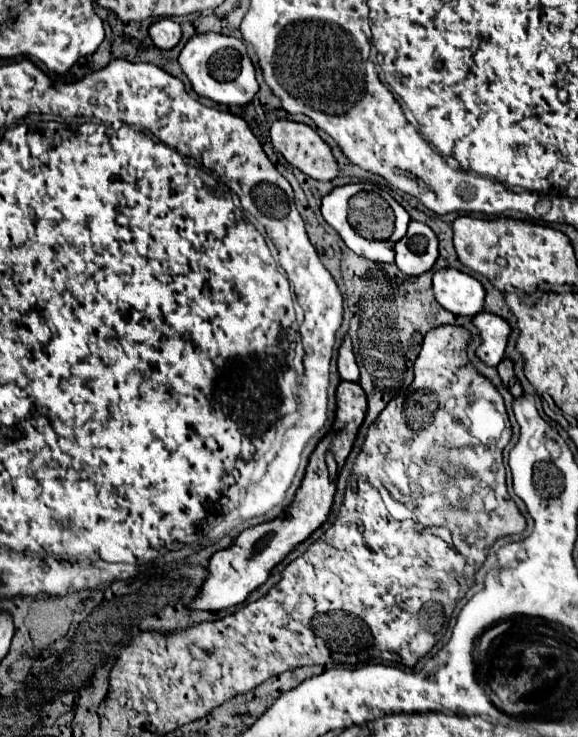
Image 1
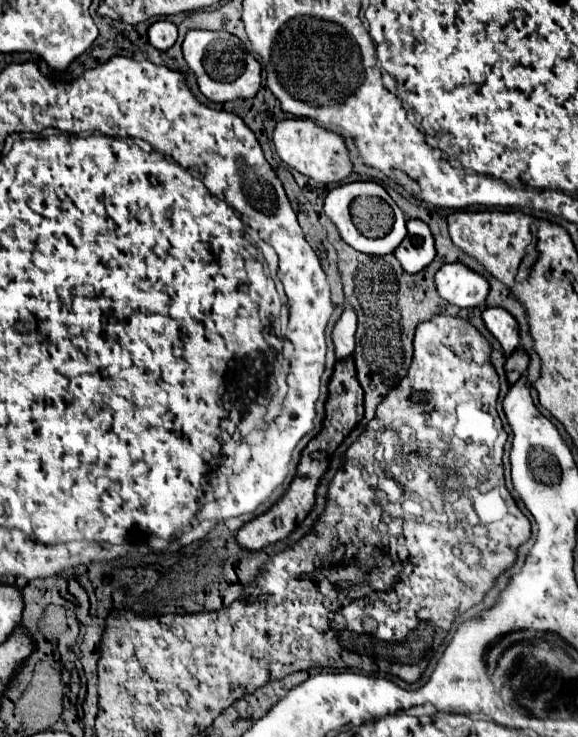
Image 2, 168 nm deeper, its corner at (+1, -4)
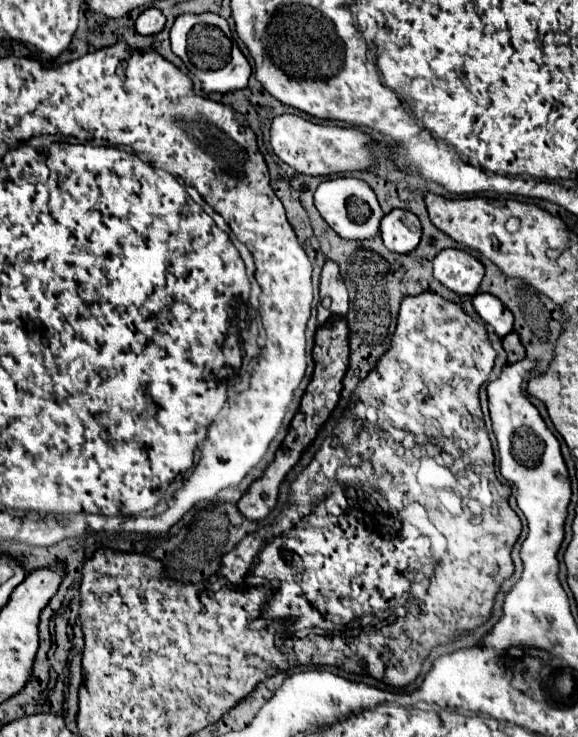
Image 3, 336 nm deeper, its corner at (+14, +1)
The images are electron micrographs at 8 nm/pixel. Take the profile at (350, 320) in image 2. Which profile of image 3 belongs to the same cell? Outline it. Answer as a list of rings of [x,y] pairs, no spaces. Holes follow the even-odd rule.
[[[325,262],[321,272],[321,302],[317,306],[317,324],[325,324],[333,316],[345,316],[347,302],[347,288],[341,280],[339,266],[335,262]]]

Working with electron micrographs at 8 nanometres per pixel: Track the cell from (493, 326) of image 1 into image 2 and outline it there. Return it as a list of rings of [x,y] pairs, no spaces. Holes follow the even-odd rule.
[[[486,307],[482,311],[482,319],[484,319],[488,331],[500,341],[504,355],[510,355],[520,343],[518,323],[514,321],[514,317],[502,307]]]

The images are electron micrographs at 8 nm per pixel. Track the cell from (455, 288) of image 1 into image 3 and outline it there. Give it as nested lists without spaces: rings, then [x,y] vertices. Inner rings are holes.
[[[457,248],[441,250],[433,258],[433,278],[463,296],[473,296],[479,292],[483,272],[485,270],[477,258]]]

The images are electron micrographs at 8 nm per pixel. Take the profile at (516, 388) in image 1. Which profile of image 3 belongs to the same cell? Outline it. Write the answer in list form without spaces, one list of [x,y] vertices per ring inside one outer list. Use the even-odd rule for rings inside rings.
[[[509,332],[505,338],[503,338],[503,348],[507,352],[507,362],[519,362],[521,358],[525,358],[525,350],[519,342],[519,336],[515,332]]]

